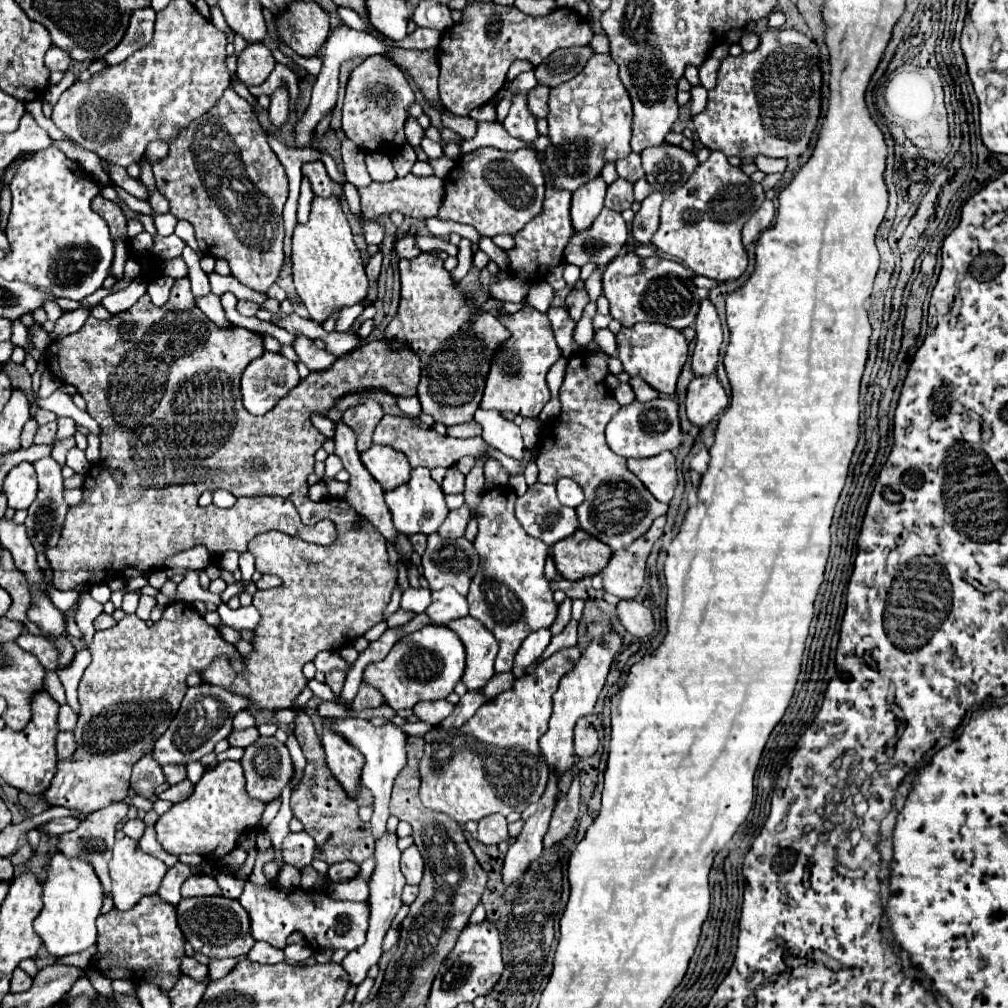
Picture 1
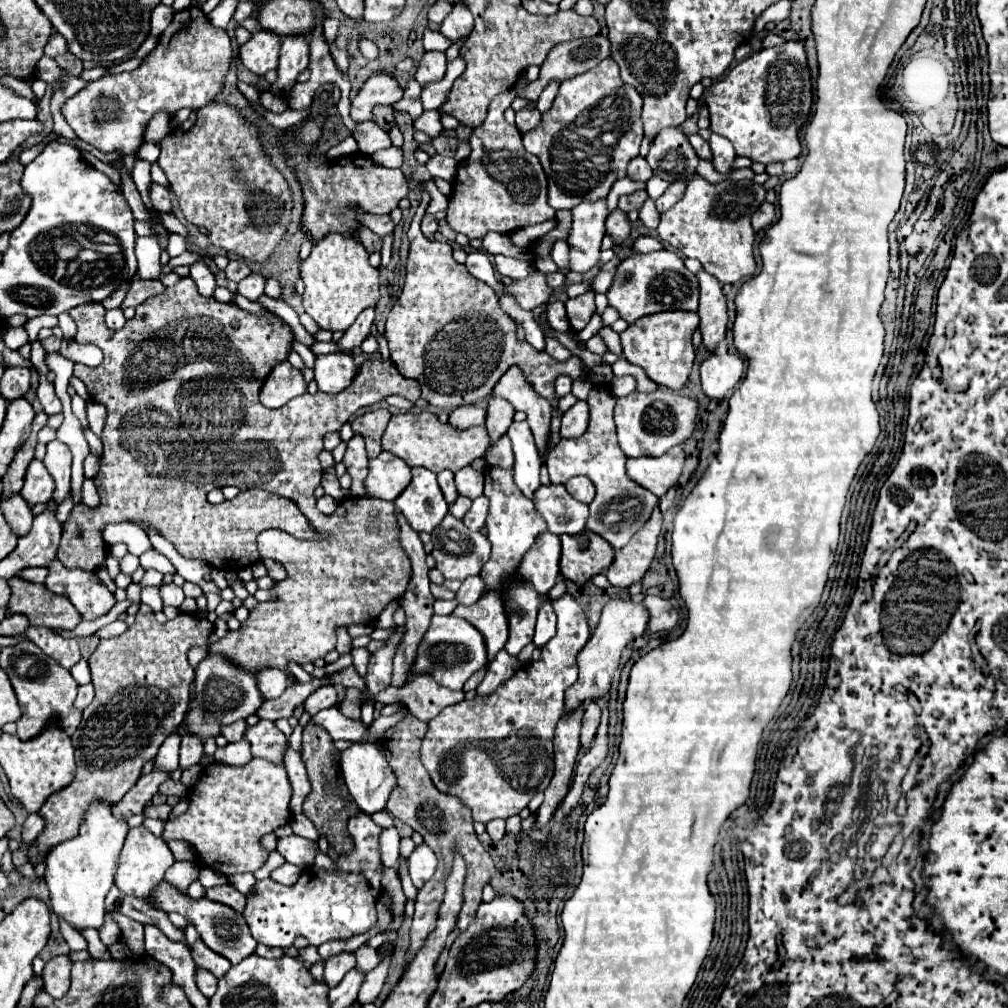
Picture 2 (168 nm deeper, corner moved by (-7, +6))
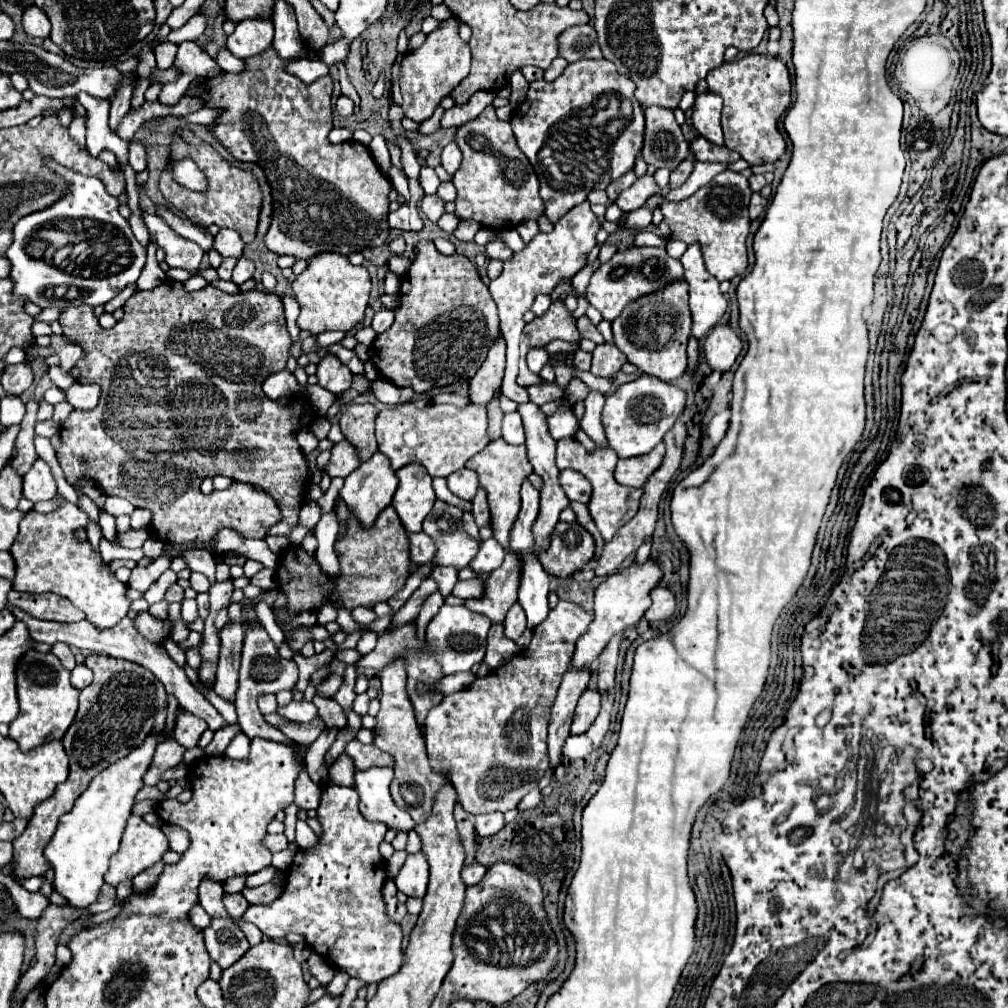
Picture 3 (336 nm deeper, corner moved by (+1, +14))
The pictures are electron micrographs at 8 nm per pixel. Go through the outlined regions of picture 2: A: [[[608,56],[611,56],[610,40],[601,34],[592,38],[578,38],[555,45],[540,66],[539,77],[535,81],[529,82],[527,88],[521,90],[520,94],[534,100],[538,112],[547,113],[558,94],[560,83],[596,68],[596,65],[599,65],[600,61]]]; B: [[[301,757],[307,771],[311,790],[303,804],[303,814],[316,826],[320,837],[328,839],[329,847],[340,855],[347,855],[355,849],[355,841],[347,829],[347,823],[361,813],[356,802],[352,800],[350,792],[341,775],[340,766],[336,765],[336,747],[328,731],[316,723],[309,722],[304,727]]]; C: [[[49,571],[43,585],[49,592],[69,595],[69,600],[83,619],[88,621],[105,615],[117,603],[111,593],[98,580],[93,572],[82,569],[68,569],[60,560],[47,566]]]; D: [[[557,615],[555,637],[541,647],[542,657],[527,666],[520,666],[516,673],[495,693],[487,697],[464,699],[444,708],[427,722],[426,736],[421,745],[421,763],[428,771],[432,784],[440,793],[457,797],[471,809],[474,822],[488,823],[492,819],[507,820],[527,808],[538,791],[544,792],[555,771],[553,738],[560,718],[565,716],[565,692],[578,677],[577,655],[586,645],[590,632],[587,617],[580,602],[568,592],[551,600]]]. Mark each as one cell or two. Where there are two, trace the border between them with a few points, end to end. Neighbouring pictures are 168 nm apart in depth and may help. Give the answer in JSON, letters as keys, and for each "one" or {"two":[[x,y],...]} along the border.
{"A":{"two":[[560,82],[551,81],[541,91],[535,101]]},"B":"one","C":"one","D":"one"}

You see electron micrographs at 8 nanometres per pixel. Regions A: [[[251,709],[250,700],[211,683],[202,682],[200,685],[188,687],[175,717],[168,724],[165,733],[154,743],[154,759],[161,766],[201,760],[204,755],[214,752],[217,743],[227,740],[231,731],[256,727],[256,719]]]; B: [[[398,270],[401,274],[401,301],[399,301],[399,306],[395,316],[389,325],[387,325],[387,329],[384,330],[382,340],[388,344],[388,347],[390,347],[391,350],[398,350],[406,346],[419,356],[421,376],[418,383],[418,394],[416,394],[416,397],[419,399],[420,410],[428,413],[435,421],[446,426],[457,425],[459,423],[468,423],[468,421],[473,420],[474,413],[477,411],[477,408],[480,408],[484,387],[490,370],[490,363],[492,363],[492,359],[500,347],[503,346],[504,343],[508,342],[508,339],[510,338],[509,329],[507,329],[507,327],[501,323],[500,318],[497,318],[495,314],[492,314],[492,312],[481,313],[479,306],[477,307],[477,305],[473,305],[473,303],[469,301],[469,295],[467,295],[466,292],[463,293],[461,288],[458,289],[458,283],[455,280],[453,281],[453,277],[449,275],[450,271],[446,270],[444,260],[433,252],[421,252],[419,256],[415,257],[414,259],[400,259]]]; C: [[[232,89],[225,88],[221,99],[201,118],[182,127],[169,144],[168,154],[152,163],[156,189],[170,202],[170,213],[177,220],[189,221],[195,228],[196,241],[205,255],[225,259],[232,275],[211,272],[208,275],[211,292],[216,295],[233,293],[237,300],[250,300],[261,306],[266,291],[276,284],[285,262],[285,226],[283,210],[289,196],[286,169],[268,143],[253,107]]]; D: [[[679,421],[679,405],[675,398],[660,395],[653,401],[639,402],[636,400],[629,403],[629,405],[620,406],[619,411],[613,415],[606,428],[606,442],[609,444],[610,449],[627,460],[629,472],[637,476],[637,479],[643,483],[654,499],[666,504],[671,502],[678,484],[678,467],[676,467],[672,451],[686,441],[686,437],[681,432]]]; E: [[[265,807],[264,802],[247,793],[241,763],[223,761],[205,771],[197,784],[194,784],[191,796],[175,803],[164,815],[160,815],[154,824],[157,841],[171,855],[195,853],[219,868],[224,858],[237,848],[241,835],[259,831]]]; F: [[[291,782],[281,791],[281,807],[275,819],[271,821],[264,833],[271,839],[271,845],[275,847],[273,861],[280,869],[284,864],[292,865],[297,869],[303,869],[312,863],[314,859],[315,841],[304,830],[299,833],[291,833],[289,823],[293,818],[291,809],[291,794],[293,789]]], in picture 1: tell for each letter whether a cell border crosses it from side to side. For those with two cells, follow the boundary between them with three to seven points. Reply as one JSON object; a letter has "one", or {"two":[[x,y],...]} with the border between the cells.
{"A":{"two":[[250,710],[241,710],[234,716],[232,721],[234,729]]},"B":"one","C":{"two":[[231,276],[250,289],[265,293]]},"D":{"two":[[671,452],[665,450],[651,457],[629,458],[627,460]]},"E":"one","F":{"two":[[290,832],[280,843],[280,854],[285,863]]}}

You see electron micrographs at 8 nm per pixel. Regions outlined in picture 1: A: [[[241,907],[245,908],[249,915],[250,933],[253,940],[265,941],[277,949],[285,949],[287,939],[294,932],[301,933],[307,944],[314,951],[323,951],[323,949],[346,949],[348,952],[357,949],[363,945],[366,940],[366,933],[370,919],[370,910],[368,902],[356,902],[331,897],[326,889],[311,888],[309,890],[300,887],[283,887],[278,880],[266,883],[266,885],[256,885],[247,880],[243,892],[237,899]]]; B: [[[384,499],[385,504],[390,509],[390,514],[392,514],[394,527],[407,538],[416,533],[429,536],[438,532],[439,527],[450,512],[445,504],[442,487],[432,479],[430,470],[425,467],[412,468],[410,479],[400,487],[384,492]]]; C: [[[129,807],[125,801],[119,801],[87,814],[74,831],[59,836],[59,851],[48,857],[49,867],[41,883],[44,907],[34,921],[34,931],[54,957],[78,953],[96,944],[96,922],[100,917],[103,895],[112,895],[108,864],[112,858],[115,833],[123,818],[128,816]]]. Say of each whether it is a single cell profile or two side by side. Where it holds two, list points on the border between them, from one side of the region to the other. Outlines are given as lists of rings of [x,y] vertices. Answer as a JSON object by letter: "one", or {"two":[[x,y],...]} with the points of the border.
{"A":"one","B":"one","C":{"two":[[59,851],[61,850],[69,857],[79,856],[84,858],[95,872],[104,893]]}}

